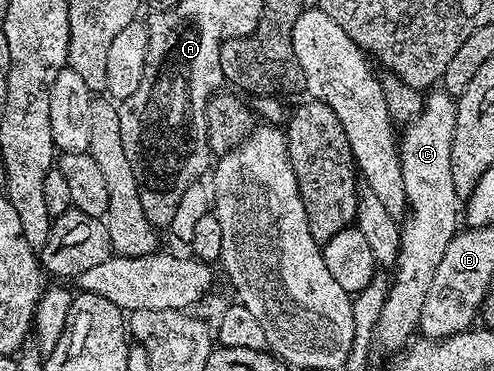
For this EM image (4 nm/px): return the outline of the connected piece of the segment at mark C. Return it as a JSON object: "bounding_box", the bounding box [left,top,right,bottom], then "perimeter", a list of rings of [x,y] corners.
{"bounding_box":[374,89,458,353],"perimeter":[[[443,89],[433,90],[429,95],[432,96],[423,100],[419,115],[405,126],[409,127],[402,131],[399,142],[402,181],[406,185],[410,214],[403,220],[400,229],[400,252],[374,338],[377,344],[381,343],[391,353],[399,352],[417,334],[422,317],[422,301],[426,301],[430,281],[434,281],[434,269],[438,269],[438,261],[442,261],[446,245],[450,245],[458,230],[458,200],[454,177],[450,177],[456,99]]]}

